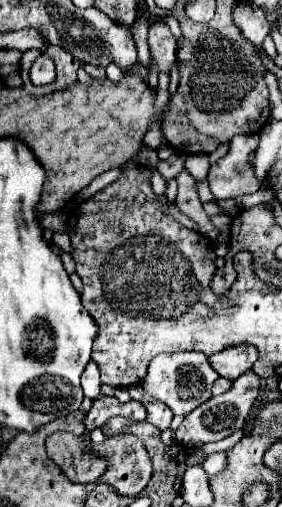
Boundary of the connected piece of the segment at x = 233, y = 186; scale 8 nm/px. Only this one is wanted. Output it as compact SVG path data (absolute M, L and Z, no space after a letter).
M237 135L231 139L229 153L211 165L207 181L217 201L255 193L261 187L261 183L253 179L255 175L249 163L249 155L257 149L257 143L257 135Z

